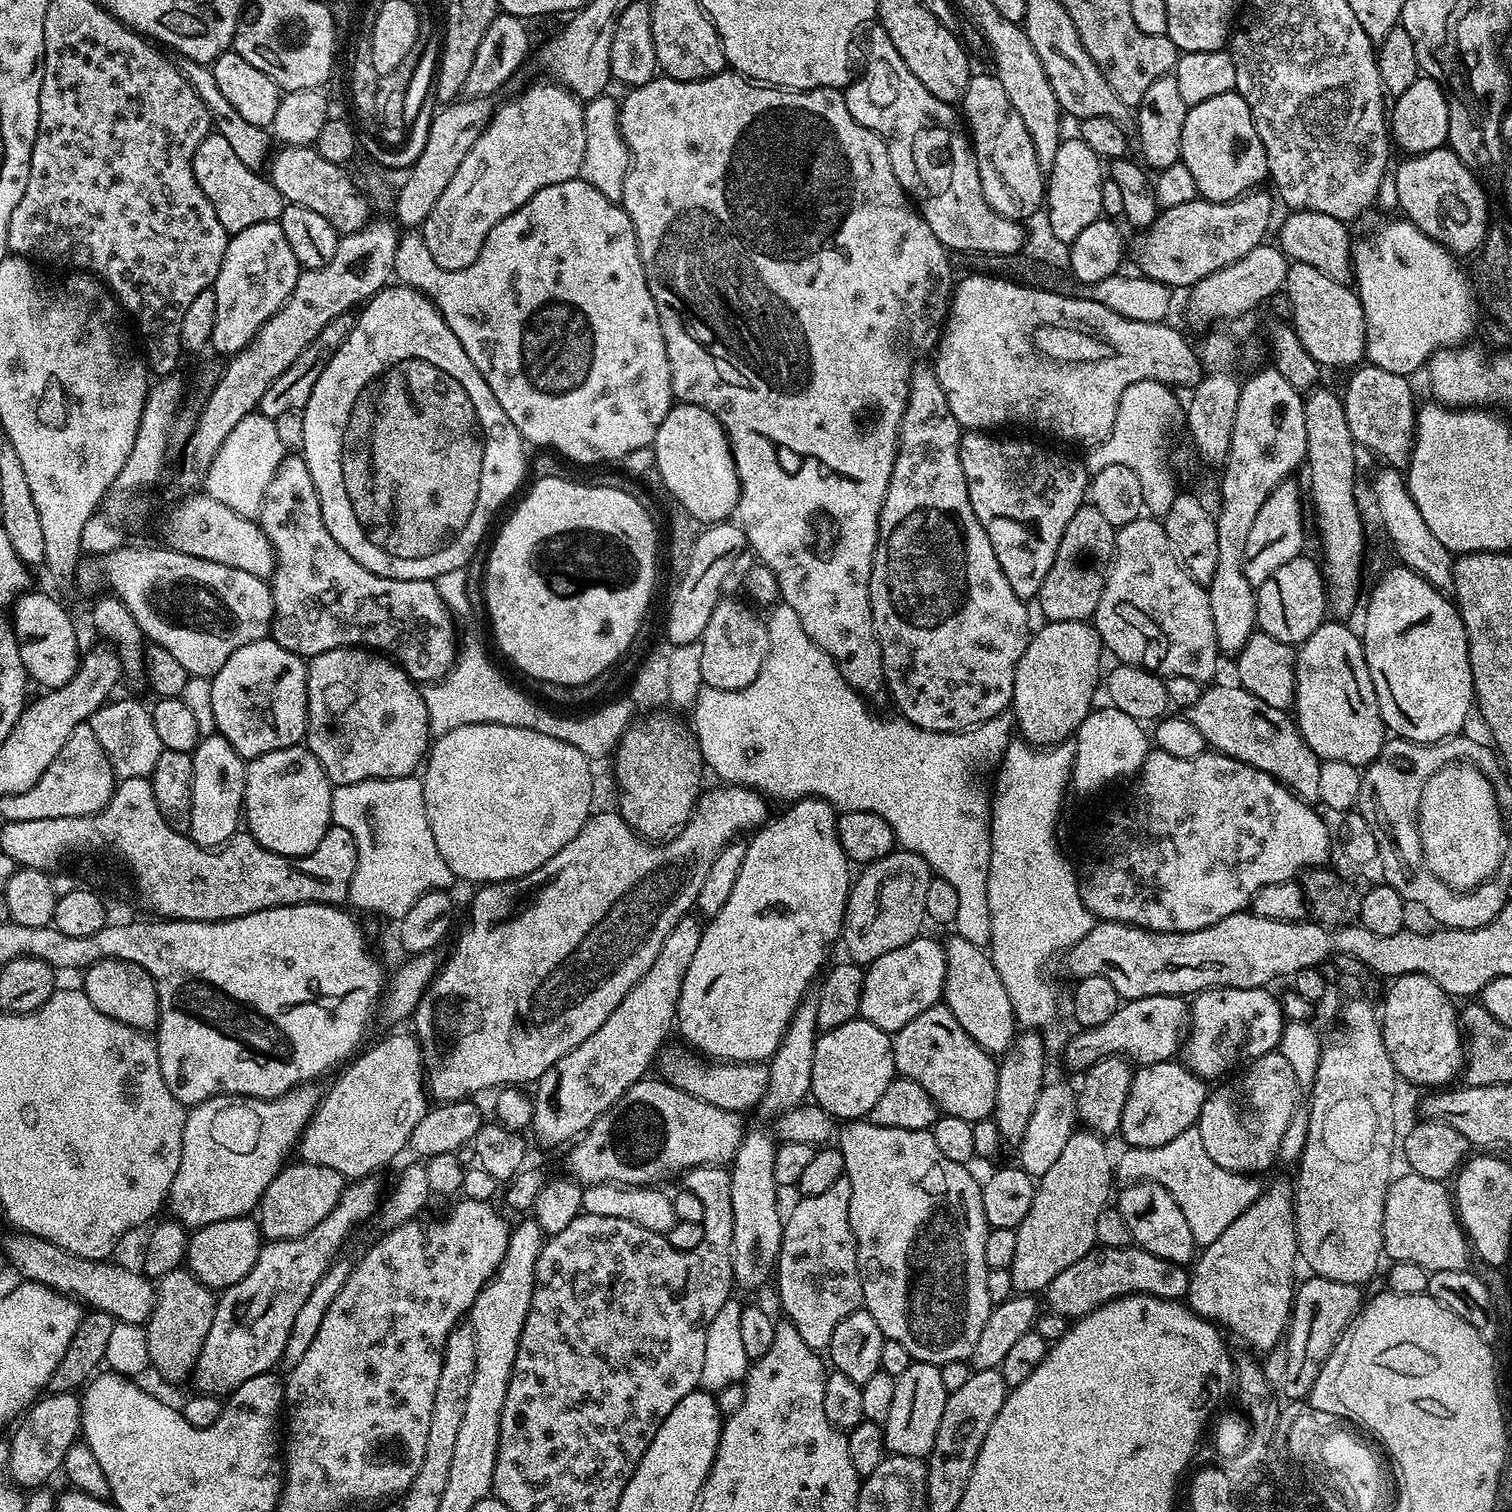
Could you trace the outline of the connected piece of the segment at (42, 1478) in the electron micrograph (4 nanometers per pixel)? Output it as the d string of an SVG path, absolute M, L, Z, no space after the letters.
M75 1391L41 1395L36 1403L19 1417L15 1428L16 1433L10 1436L11 1456L9 1466L12 1482L24 1490L39 1489L41 1486L47 1485L44 1483L55 1472L59 1473L63 1469L64 1459L70 1450L70 1446L77 1443L80 1436L80 1396Z

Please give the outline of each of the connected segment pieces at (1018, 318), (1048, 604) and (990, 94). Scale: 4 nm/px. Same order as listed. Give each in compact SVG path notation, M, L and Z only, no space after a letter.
M976 274L968 276L955 285L951 301L948 305L948 319L942 329L940 343L935 349L936 364L934 371L942 386L942 394L946 394L946 402L950 406L950 414L964 430L1000 430L1007 424L1025 424L1028 428L1037 428L1040 432L1049 432L1060 440L1073 440L1076 444L1095 446L1103 444L1112 437L1114 418L1118 418L1118 402L1126 390L1126 386L1134 386L1134 382L1157 380L1159 384L1187 389L1194 386L1201 378L1202 365L1197 349L1188 345L1188 340L1168 322L1138 322L1134 318L1126 318L1106 306L1102 302L1094 302L1079 294L1063 296L1060 292L1047 292L1044 286L1025 286L1012 278L1000 274Z
M1085 503L1070 518L1062 542L1058 542L1058 554L1054 554L1054 566L1042 582L1038 597L1040 612L1045 621L1066 622L1067 620L1087 621L1095 617L1096 607L1102 598L1104 580L1115 548L1117 529L1106 522L1106 517L1092 503Z
M995 74L973 75L966 86L962 116L970 133L970 147L976 154L986 202L998 214L1021 222L1027 221L1027 216L1034 215L1039 208L1041 211L1046 200L1046 174L1038 166L1034 144L1030 142L1030 134L1026 134L1022 118L1018 118L1018 110L1010 106L1010 98L1006 98L1006 90L1002 90L1002 82L998 82Z

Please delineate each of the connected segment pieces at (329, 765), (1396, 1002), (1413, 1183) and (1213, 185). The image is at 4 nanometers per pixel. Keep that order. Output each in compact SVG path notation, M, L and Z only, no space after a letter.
M359 646L335 648L307 661L308 735L306 747L318 758L333 785L363 780L389 780L411 776L421 767L430 748L424 693L395 659Z
M1417 972L1395 977L1389 984L1392 985L1384 996L1382 1035L1397 1077L1401 1081L1421 1084L1424 1090L1447 1085L1447 1080L1461 1071L1466 1055L1458 1008L1452 1005L1455 1004L1453 997Z
M1415 1174L1407 1175L1397 1175L1389 1183L1388 1193L1384 1199L1384 1256L1392 1262L1397 1260L1414 1262L1414 1266L1422 1266L1429 1274L1438 1270L1467 1269L1469 1267L1470 1241L1460 1223L1449 1185Z
M1234 90L1226 94L1218 94L1218 98L1209 98L1207 102L1198 102L1189 107L1186 114L1186 126L1182 126L1182 150L1180 159L1194 177L1197 193L1205 200L1214 202L1230 202L1244 193L1261 187L1260 184L1269 179L1266 150L1262 146L1262 138L1258 138L1258 130L1254 126L1254 118L1250 114L1250 106Z

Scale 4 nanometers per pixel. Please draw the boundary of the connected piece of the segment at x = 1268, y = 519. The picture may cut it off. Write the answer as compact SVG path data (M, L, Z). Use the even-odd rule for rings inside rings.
M1285 478L1262 502L1258 514L1254 514L1254 526L1250 526L1250 535L1246 538L1242 574L1254 586L1266 582L1290 558L1301 555L1304 548L1304 504L1300 501L1302 488L1295 484L1295 479Z

